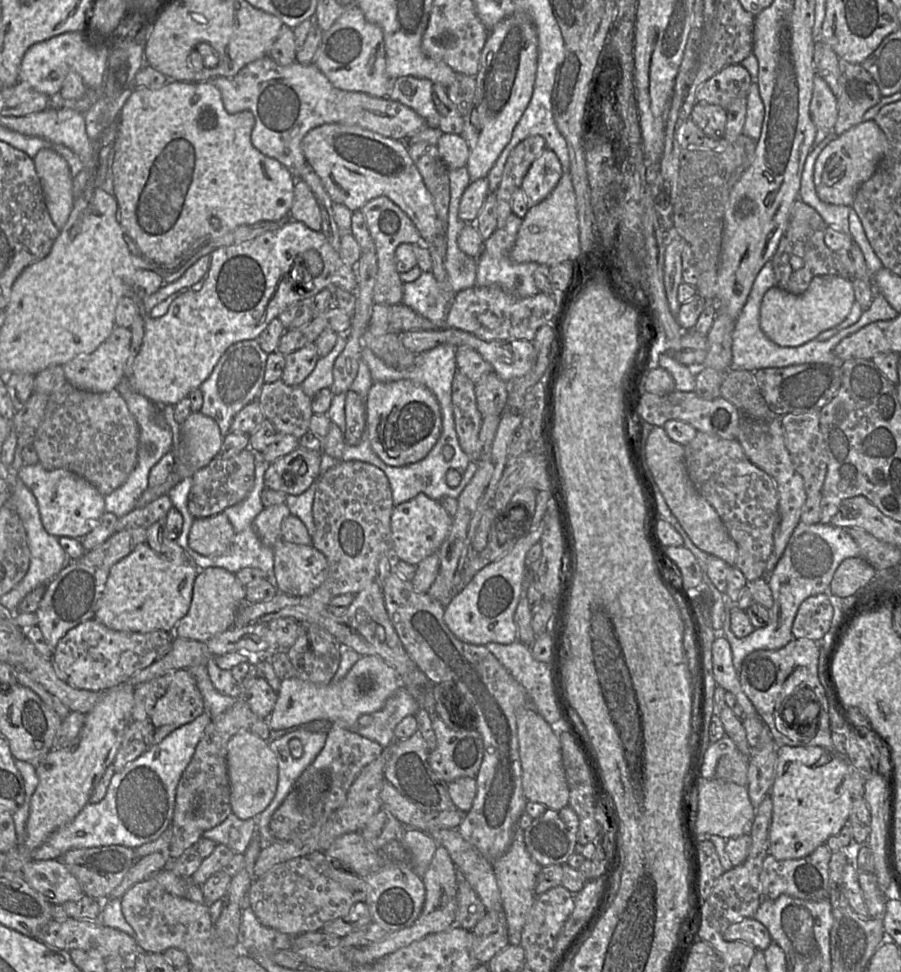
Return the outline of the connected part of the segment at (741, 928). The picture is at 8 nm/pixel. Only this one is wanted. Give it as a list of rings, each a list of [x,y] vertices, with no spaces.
[[[744,918],[732,924],[723,936],[726,941],[742,941],[761,951],[767,949],[773,941],[767,928],[754,918]]]

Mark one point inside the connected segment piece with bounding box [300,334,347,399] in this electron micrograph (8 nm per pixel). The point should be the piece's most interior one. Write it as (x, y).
(321, 377)

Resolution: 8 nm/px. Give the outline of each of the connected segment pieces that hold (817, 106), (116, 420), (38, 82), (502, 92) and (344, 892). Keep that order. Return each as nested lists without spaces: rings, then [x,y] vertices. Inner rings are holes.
[[[815,75],[813,81],[813,94],[809,113],[817,129],[833,131],[838,117],[837,98],[825,80],[817,75]]]
[[[68,381],[49,395],[45,416],[34,437],[39,462],[47,470],[64,469],[85,479],[107,496],[125,483],[137,465],[139,426],[129,408],[115,389],[93,393],[76,388]]]
[[[85,26],[79,31],[66,32],[48,40],[33,44],[25,53],[19,70],[19,82],[29,84],[34,90],[51,97],[60,95],[63,81],[70,71],[78,73],[88,90],[101,90],[106,73],[111,38],[95,34]]]
[[[513,14],[497,23],[488,34],[476,75],[471,112],[464,117],[460,134],[468,144],[467,170],[471,181],[487,177],[531,100],[538,64],[537,32],[526,14]]]
[[[298,857],[273,866],[254,878],[249,890],[250,908],[259,921],[290,936],[317,932],[329,921],[343,917],[360,901],[338,882],[319,873],[307,857]]]

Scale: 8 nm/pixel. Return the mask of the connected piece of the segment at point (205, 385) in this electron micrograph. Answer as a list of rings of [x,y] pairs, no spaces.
[[[258,339],[244,340],[231,345],[221,356],[210,376],[199,387],[203,394],[203,405],[200,410],[202,414],[214,419],[223,437],[231,431],[234,417],[246,405],[258,399],[262,386],[264,385],[264,373],[268,354],[262,350]]]

